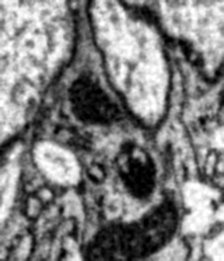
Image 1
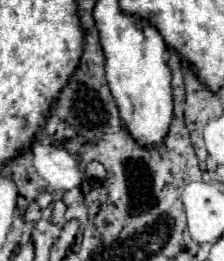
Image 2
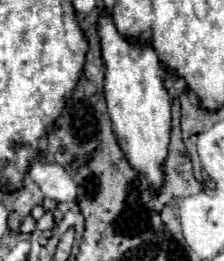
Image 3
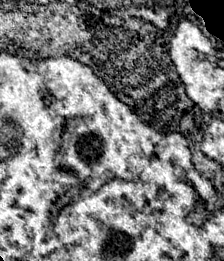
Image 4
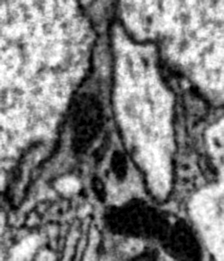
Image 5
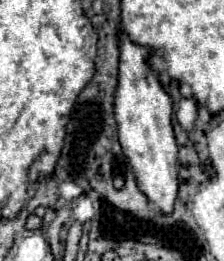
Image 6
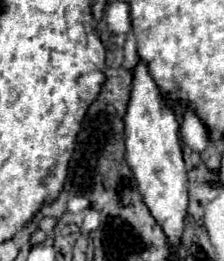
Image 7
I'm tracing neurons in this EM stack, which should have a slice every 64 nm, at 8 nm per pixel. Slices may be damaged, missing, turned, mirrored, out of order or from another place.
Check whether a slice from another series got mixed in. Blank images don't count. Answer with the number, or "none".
4

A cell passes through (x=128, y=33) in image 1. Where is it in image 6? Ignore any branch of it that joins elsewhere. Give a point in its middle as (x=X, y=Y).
(x=144, y=113)

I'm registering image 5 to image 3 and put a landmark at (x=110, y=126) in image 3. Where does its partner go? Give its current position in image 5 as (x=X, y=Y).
(x=114, y=117)

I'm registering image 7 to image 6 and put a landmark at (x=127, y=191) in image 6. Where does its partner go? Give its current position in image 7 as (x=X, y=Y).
(x=133, y=202)

